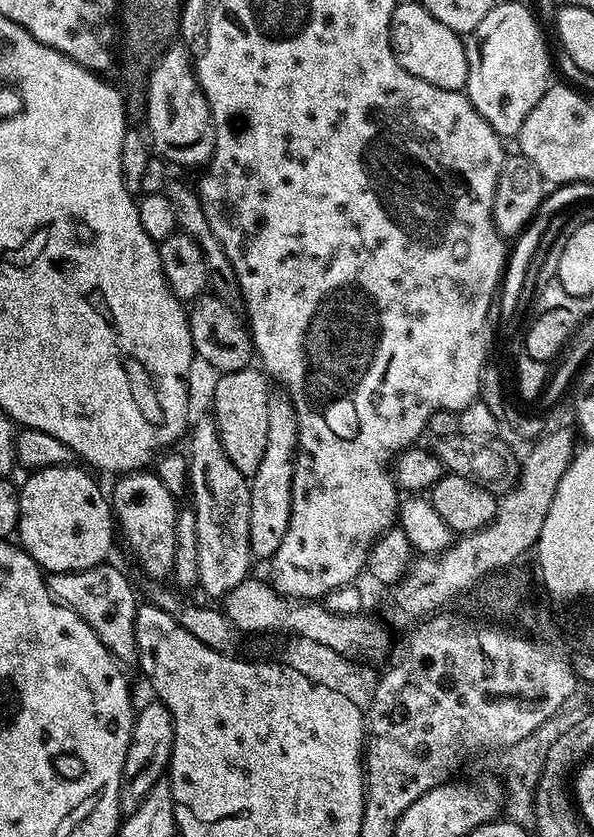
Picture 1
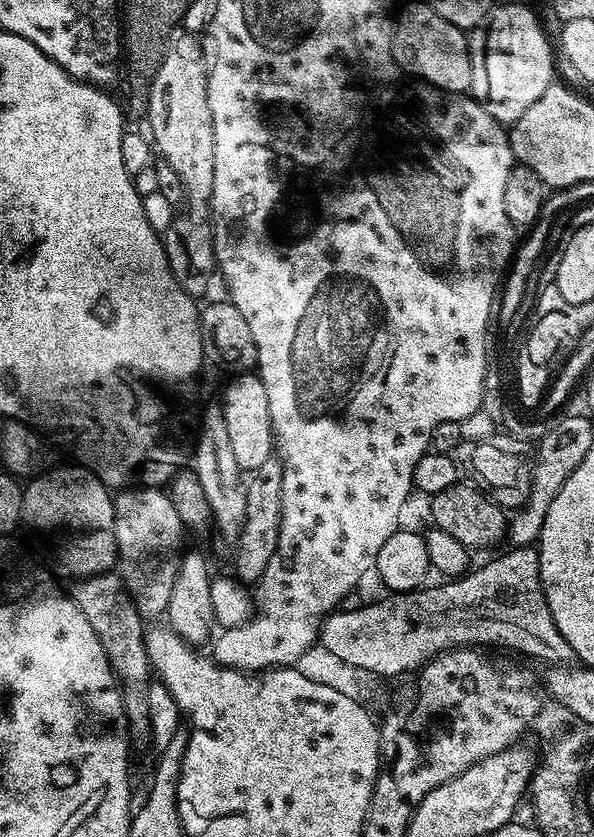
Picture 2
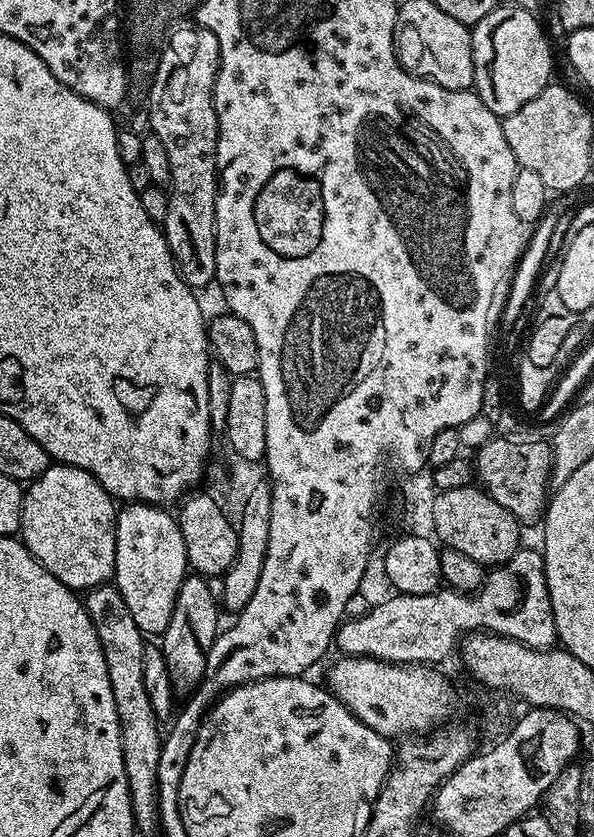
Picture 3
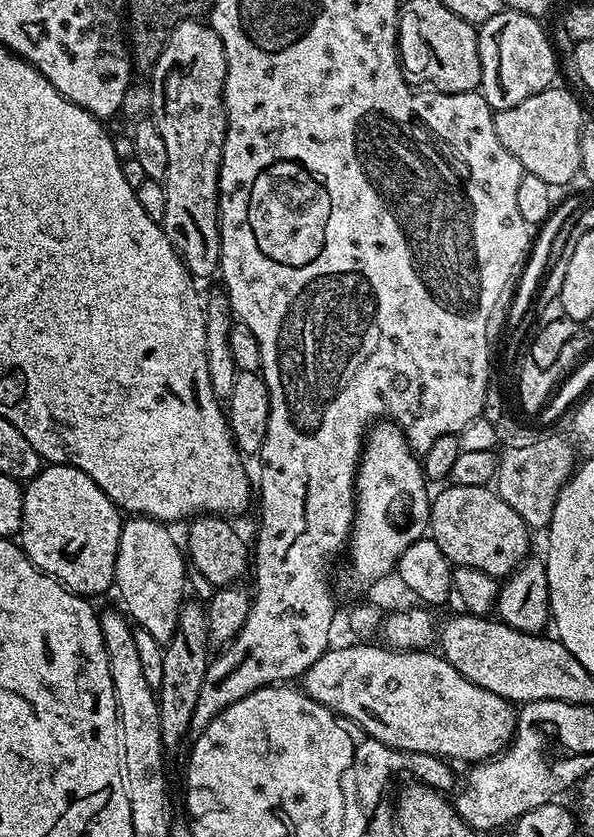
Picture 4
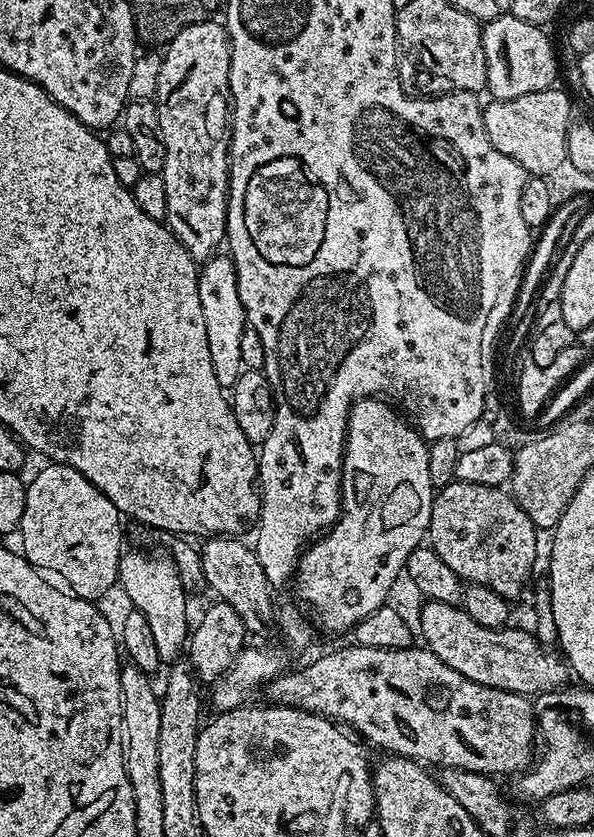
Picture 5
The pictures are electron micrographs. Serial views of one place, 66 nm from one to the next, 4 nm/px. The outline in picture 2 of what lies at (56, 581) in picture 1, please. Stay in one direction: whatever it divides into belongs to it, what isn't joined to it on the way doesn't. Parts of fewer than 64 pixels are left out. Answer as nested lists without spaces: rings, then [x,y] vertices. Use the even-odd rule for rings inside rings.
[[[115,571],[85,576],[73,584],[76,585],[70,589],[71,598],[85,616],[86,622],[90,622],[94,634],[98,634],[98,642],[102,642],[102,650],[116,676],[116,683],[120,686],[129,737],[133,741],[145,739],[148,736],[147,688],[150,681],[148,655],[144,645],[145,621],[137,612],[128,587]]]

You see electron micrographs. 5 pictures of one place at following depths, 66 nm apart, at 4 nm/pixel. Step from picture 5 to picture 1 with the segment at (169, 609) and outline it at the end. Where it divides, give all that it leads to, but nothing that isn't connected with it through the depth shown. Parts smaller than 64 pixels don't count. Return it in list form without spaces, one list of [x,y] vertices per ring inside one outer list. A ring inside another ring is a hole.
[[[141,470],[125,472],[120,480],[110,488],[110,503],[115,527],[124,535],[128,548],[134,559],[140,563],[140,568],[152,578],[171,577],[174,566],[174,526],[178,511],[177,497],[162,486],[155,471]]]

